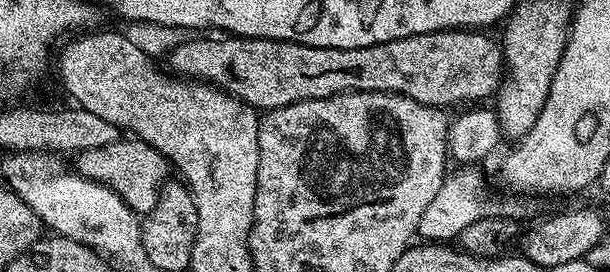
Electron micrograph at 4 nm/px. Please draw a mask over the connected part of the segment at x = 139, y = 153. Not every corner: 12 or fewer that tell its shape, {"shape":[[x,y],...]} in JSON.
{"shape":[[136,136],[76,155],[78,174],[149,214],[171,174]]}

